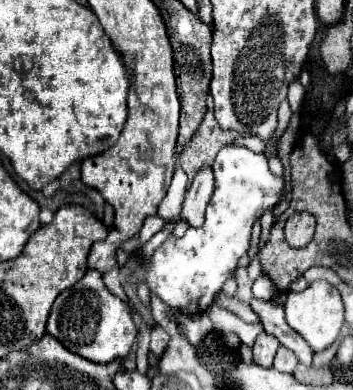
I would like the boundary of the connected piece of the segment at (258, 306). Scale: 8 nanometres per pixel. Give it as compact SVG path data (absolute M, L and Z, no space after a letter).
M252 298L250 306L256 312L256 316L260 318L260 322L264 324L264 330L268 334L274 334L278 338L278 342L282 346L286 346L288 350L292 350L302 364L312 364L312 356L314 356L312 348L308 346L308 342L304 342L304 338L300 338L300 334L296 334L284 322L282 306L274 304L272 300L260 300L260 298Z

